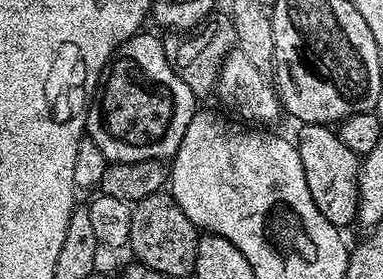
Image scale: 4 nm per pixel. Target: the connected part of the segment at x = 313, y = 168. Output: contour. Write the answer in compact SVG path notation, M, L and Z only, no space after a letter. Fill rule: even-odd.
M305 124L300 127L301 142L296 143L299 156L303 160L303 172L307 172L307 188L311 188L311 200L315 200L315 208L327 216L327 220L332 226L345 228L357 216L357 175L359 173L359 156L343 144L336 133L333 134L328 125L325 124Z

